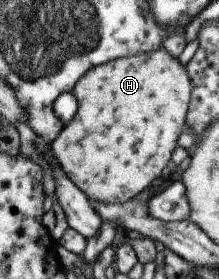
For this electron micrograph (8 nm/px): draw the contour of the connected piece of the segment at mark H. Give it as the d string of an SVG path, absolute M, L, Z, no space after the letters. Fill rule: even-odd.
M164 49L148 54L118 58L85 72L73 85L71 94L78 101L72 119L49 142L55 161L66 177L92 202L123 204L160 179L160 171L170 161L176 139L186 129L185 115L191 96L185 66Z

